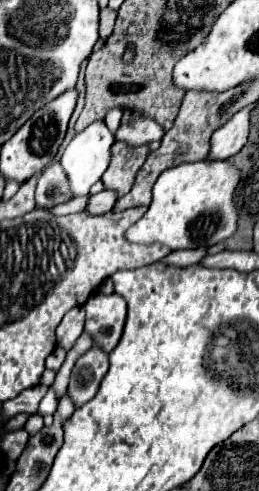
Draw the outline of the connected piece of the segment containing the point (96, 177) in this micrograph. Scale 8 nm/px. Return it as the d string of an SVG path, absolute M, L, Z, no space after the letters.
M104 119L90 123L70 141L60 163L70 179L70 187L76 197L88 195L90 187L100 181L110 165L110 147L114 141L114 133L106 127Z

